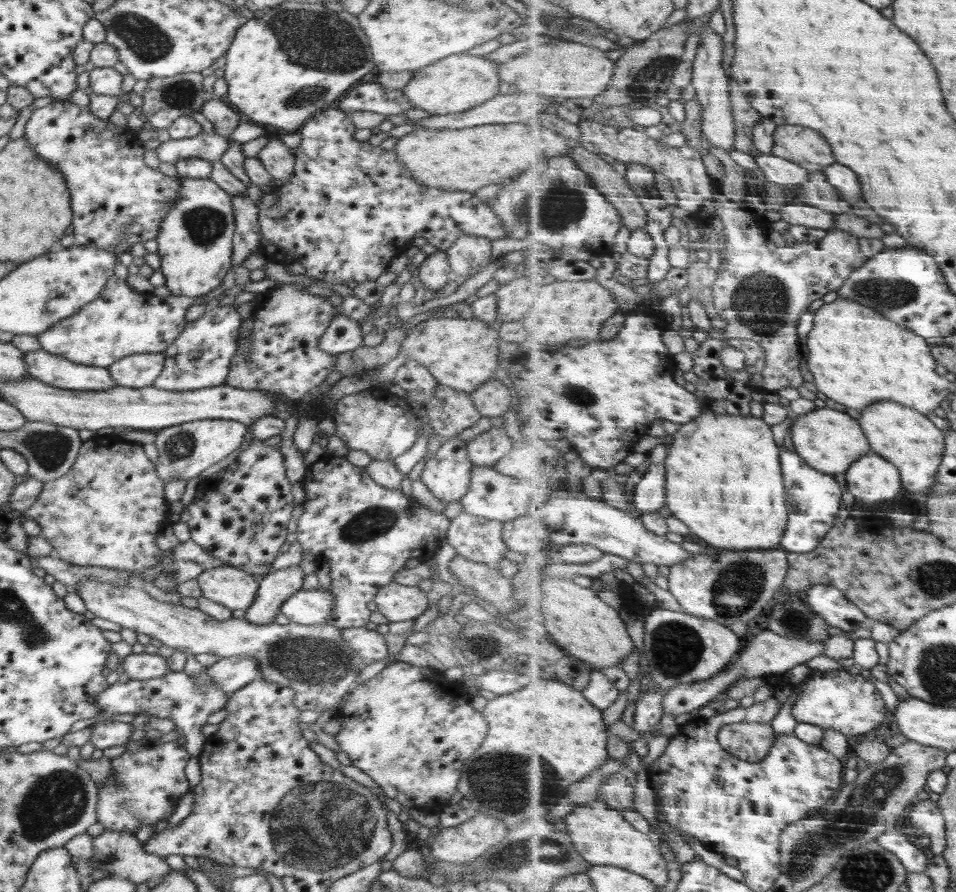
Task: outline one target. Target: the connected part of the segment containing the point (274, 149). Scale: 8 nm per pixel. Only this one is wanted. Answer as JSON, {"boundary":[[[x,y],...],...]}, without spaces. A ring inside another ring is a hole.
{"boundary":[[[273,138],[258,153],[258,159],[270,173],[271,178],[287,180],[293,176],[295,156],[280,139]]]}

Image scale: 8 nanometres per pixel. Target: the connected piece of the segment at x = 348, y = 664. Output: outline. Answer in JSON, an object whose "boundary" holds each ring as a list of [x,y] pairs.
{"boundary":[[[84,579],[82,583],[71,589],[82,598],[84,604],[95,616],[120,624],[122,628],[130,628],[134,632],[146,634],[151,638],[162,642],[164,646],[173,648],[175,651],[189,654],[215,654],[219,658],[248,657],[256,658],[260,663],[260,673],[266,682],[292,688],[296,692],[295,706],[300,711],[315,711],[318,713],[328,712],[342,699],[346,693],[352,690],[352,685],[360,678],[360,670],[364,668],[364,662],[355,650],[352,650],[339,636],[339,629],[327,622],[323,625],[302,625],[290,621],[286,625],[276,622],[260,624],[248,622],[244,618],[230,617],[228,620],[218,620],[208,616],[203,610],[187,608],[168,602],[154,599],[140,585],[112,585],[98,579]]]}

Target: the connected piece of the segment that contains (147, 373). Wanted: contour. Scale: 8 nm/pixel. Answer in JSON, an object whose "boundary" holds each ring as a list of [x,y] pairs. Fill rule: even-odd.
{"boundary":[[[163,353],[132,354],[108,366],[116,384],[133,389],[152,385],[164,366]]]}

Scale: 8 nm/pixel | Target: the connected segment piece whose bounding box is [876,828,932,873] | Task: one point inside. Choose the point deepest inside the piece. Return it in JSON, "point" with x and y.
{"point":[911,854]}

